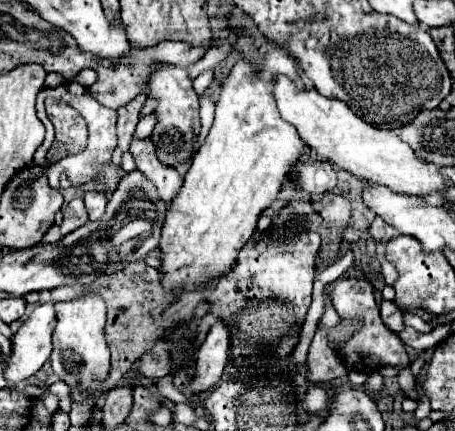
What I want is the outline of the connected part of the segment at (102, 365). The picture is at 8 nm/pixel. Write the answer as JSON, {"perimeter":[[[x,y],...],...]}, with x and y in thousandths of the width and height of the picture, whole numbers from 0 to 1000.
{"perimeter":[[[193,680],[163,698],[127,698],[123,703],[123,763],[114,777],[114,856],[149,898],[185,898],[215,903],[242,856],[242,814],[229,791],[229,749],[233,749],[233,712],[229,694],[211,689],[211,680]]]}

